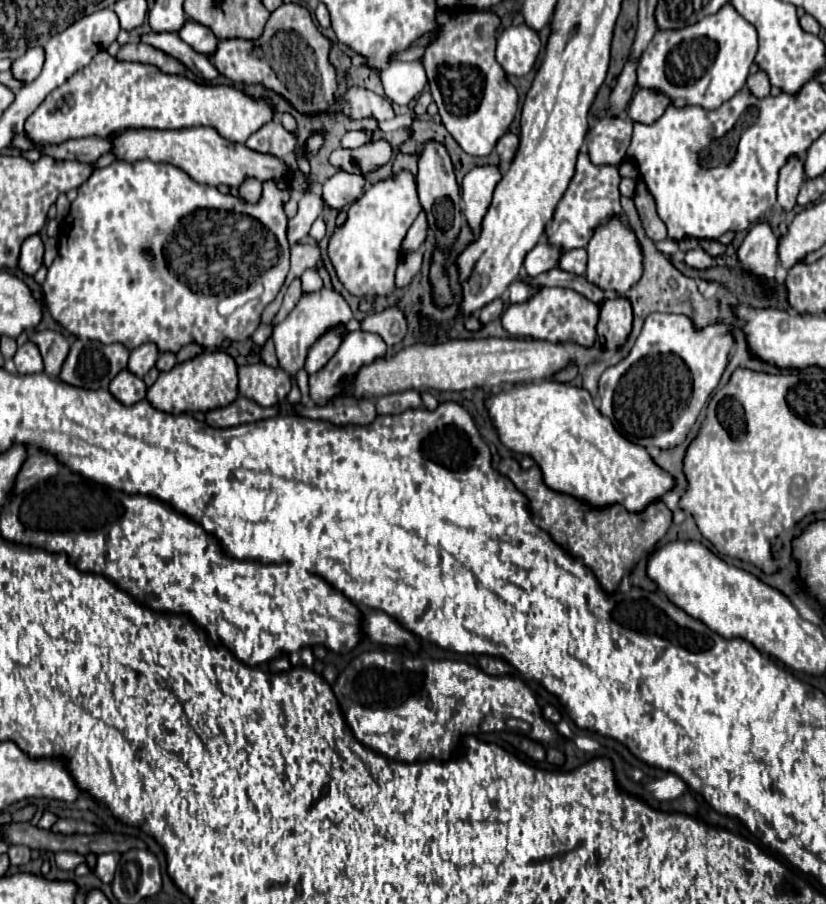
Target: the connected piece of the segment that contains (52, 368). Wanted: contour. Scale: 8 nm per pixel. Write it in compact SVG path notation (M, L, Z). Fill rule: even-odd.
M43 330L31 336L31 340L39 346L43 362L45 362L45 372L51 378L57 378L61 372L61 366L69 354L69 340L53 330Z

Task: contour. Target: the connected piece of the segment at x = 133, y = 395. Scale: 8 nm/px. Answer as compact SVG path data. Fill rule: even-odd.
M121 370L109 384L109 392L125 406L135 404L145 398L145 384L135 374L129 374L129 370Z

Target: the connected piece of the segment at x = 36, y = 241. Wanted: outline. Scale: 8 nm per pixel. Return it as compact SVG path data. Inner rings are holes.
M35 234L35 236L29 236L23 246L21 246L21 256L19 256L19 268L33 276L43 264L43 242L41 238Z

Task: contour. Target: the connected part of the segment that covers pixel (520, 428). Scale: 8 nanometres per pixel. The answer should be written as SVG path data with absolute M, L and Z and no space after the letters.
M553 380L517 384L515 388L501 390L489 398L487 408L501 442L513 452L531 456L541 468L545 484L553 492L569 494L595 510L621 504L627 512L641 514L649 504L663 500L663 496L675 486L675 478L653 462L645 446L629 442L613 428L613 422L595 408L593 398L585 388L575 388L571 384L559 384Z

